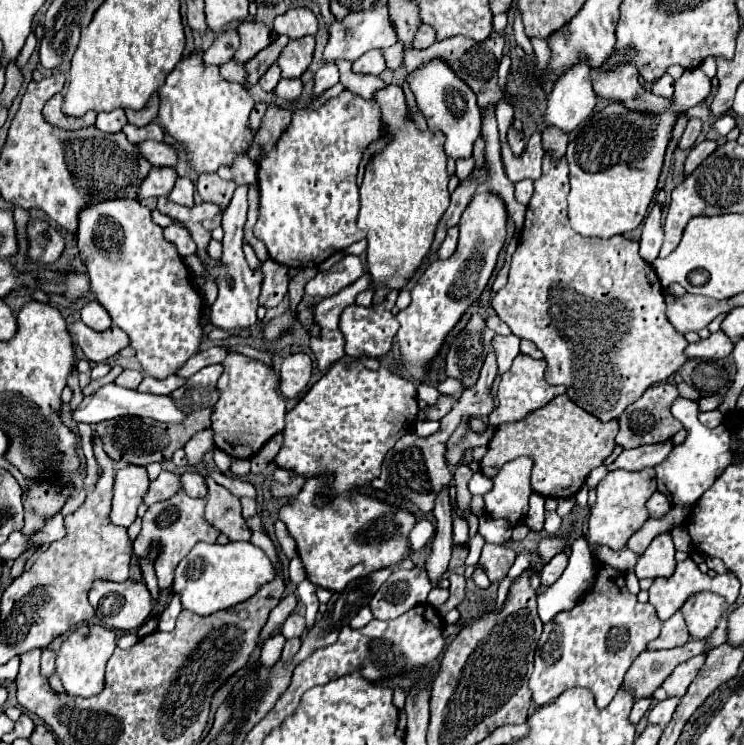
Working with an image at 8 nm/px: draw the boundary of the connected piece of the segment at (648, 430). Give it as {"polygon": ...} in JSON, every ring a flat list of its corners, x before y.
{"polygon":[[661,383,661,385,649,387,641,395,641,399,637,399,633,405,629,405,623,411,623,415,619,417,619,433,615,437,615,443,623,449,633,449,633,447,641,447,641,445,669,441,677,431,681,431,681,421,677,421,669,411,675,399,679,399,679,391,675,385]]}

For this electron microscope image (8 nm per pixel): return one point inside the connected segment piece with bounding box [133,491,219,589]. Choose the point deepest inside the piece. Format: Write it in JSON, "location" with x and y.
{"location":[178,522]}

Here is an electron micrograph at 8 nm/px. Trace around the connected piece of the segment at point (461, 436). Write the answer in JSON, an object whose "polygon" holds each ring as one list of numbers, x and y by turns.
{"polygon":[[465,417,461,419,461,427,457,431,453,431,453,435,449,437,449,443,447,443,447,453,445,453,445,461,453,467,457,467,461,463,461,457,467,449,475,449,475,447,481,447,481,445,487,445,495,433,493,427,487,427,485,429,485,435,477,435,475,431,469,431,469,419,471,417]]}

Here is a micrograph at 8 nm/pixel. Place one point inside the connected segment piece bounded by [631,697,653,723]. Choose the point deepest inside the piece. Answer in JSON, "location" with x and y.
{"location":[640,708]}

